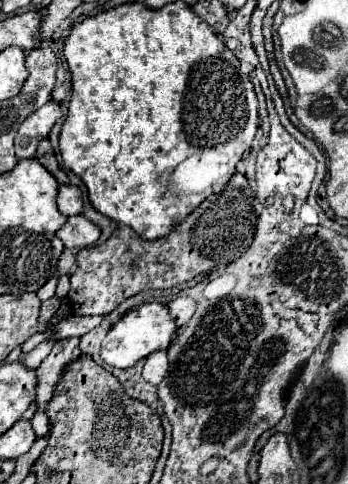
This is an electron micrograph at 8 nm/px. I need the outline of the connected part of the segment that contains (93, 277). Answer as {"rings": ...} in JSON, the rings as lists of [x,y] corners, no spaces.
{"rings":[[[236,171],[230,181],[218,191],[212,193],[208,199],[204,199],[180,225],[176,225],[166,237],[158,241],[144,241],[126,225],[120,225],[108,241],[102,245],[92,245],[80,249],[76,255],[78,269],[72,273],[70,291],[68,291],[68,307],[74,315],[108,315],[112,309],[116,309],[124,299],[146,291],[146,289],[168,289],[174,285],[180,285],[184,281],[194,279],[200,273],[210,273],[214,269],[226,267],[228,263],[236,261],[252,243],[254,229],[256,229],[256,215],[254,215],[254,191],[250,187],[250,181],[244,173]]]}

